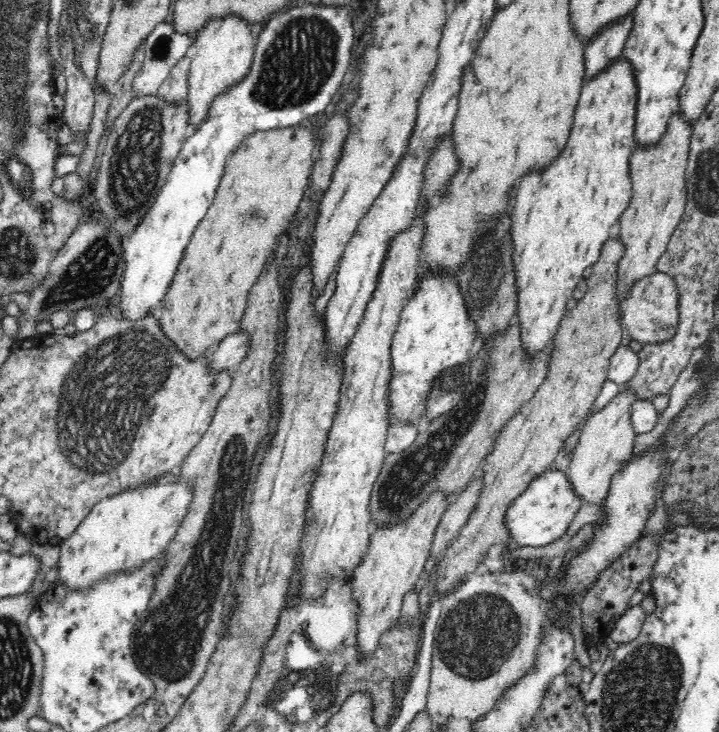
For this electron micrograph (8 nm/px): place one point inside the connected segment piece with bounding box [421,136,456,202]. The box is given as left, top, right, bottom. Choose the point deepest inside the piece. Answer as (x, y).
(441, 165)

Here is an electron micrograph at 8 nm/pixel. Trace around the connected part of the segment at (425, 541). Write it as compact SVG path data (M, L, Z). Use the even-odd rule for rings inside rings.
M434 493L433 497L421 504L411 516L411 519L408 519L405 523L394 525L389 529L372 530L367 553L349 581L350 599L354 601L354 611L356 611L357 632L353 645L358 652L358 662L367 663L367 660L374 655L378 648L380 636L399 618L404 596L416 586L416 582L421 578L420 575L424 566L426 566L426 560L428 560L432 536L434 536L440 517L448 505L446 499L442 499L442 495Z

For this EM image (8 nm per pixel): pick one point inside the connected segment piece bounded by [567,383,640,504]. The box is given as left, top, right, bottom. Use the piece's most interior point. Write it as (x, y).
(607, 436)

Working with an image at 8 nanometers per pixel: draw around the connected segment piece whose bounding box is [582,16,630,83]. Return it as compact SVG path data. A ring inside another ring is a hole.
M630 16L626 20L614 24L614 28L608 28L606 32L602 32L602 36L598 36L598 40L594 39L592 44L586 47L583 52L583 83L594 80L610 65L619 60L620 50L622 50L622 44L626 40L628 30L630 30Z

